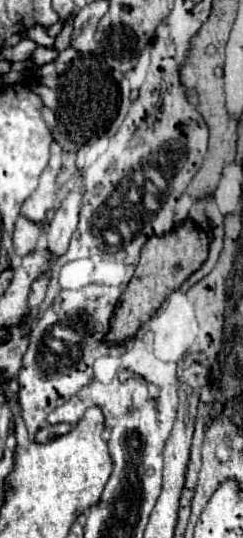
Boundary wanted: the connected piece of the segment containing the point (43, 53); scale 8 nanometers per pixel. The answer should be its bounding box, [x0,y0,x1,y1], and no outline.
[32,46,56,67]

